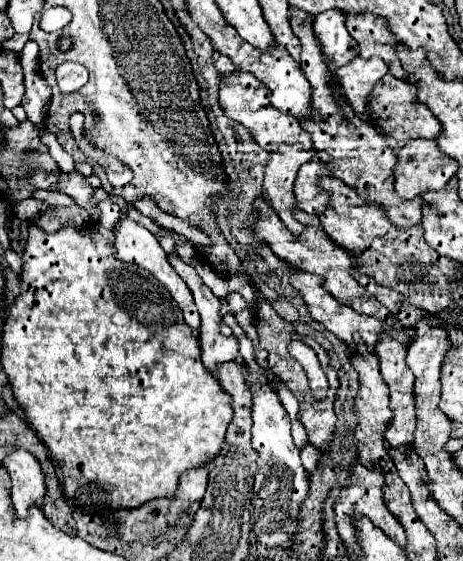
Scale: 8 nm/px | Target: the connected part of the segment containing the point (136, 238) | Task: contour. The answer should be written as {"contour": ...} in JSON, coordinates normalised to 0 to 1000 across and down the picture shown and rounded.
{"contour":[[[263,381],[259,392],[255,392],[255,399],[246,403],[246,449],[251,449],[251,456],[255,456],[259,463],[289,467],[289,471],[298,471],[302,478],[320,481],[324,488],[333,488],[333,492],[363,513],[363,520],[371,524],[371,531],[384,538],[384,545],[389,545],[389,553],[393,553],[393,560],[397,560],[397,574],[402,574],[415,588],[432,588],[432,560],[428,560],[428,553],[423,553],[423,545],[419,545],[419,531],[415,531],[415,524],[410,524],[410,513],[402,510],[402,503],[397,503],[393,496],[384,496],[384,488],[376,485],[376,478],[367,474],[367,467],[363,467],[363,460],[359,460],[359,449],[350,446],[346,431],[337,428],[337,421],[333,421],[324,410],[315,410],[307,399],[298,399],[298,396],[289,396],[285,389],[276,389],[276,385]]]}

